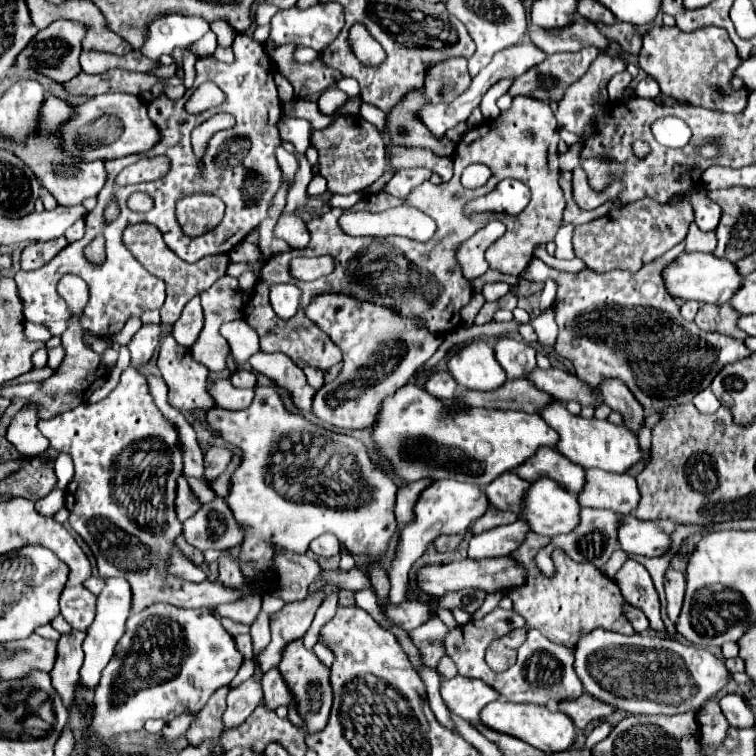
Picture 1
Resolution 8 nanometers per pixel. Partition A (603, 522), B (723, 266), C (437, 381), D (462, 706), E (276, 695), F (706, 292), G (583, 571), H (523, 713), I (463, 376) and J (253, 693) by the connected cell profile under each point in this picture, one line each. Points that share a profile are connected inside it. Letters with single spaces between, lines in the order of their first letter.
A
B F
C
D
E
G
H
I
J

